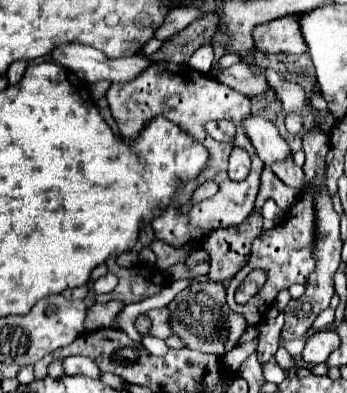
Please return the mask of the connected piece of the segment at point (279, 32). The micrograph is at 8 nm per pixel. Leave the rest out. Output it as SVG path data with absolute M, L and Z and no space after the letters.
M283 16L275 22L265 22L255 26L253 30L253 44L257 50L265 54L285 52L285 54L301 54L307 50L299 24L295 16Z

